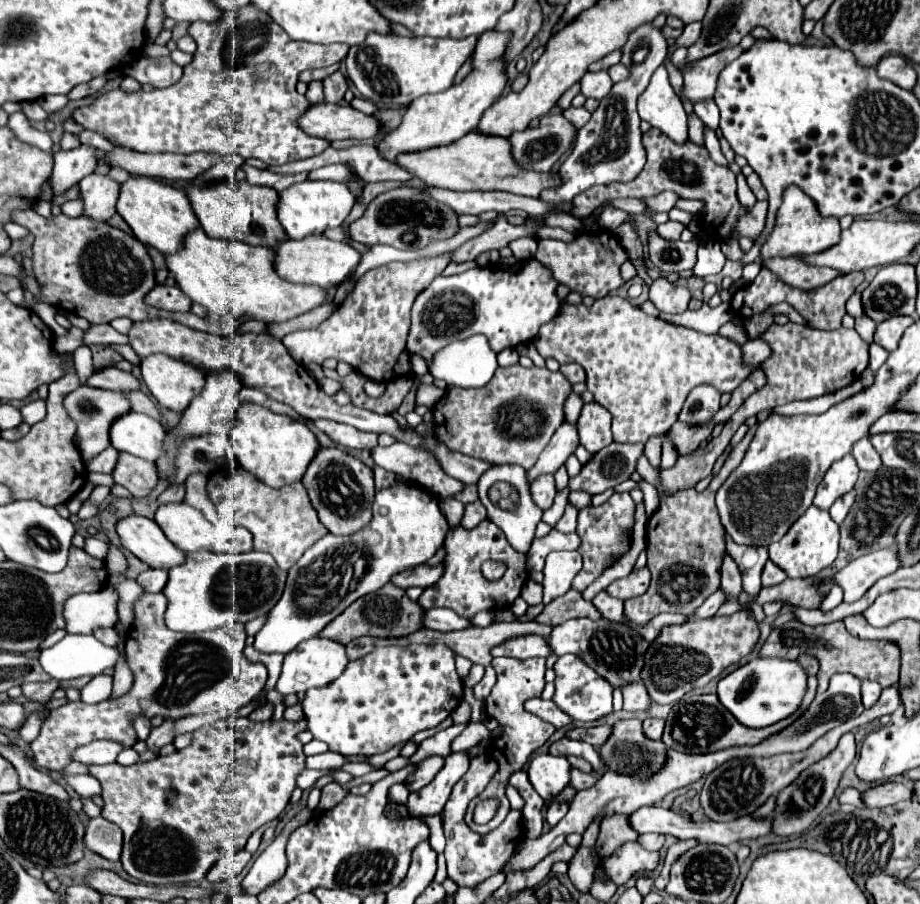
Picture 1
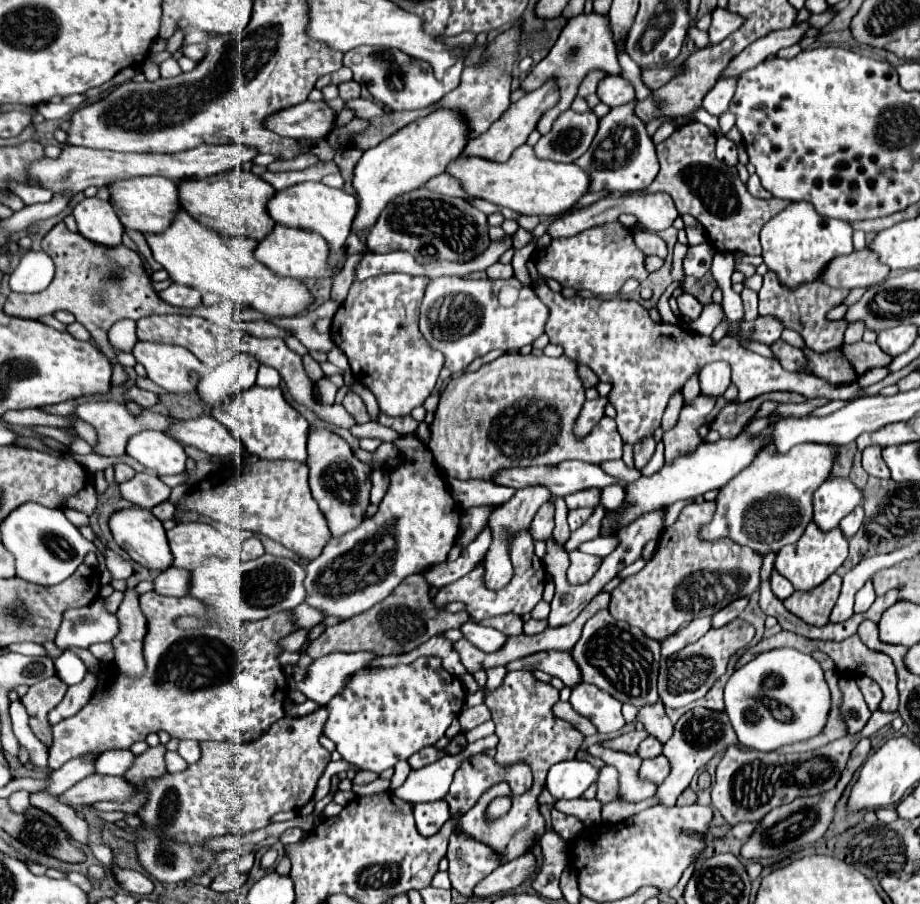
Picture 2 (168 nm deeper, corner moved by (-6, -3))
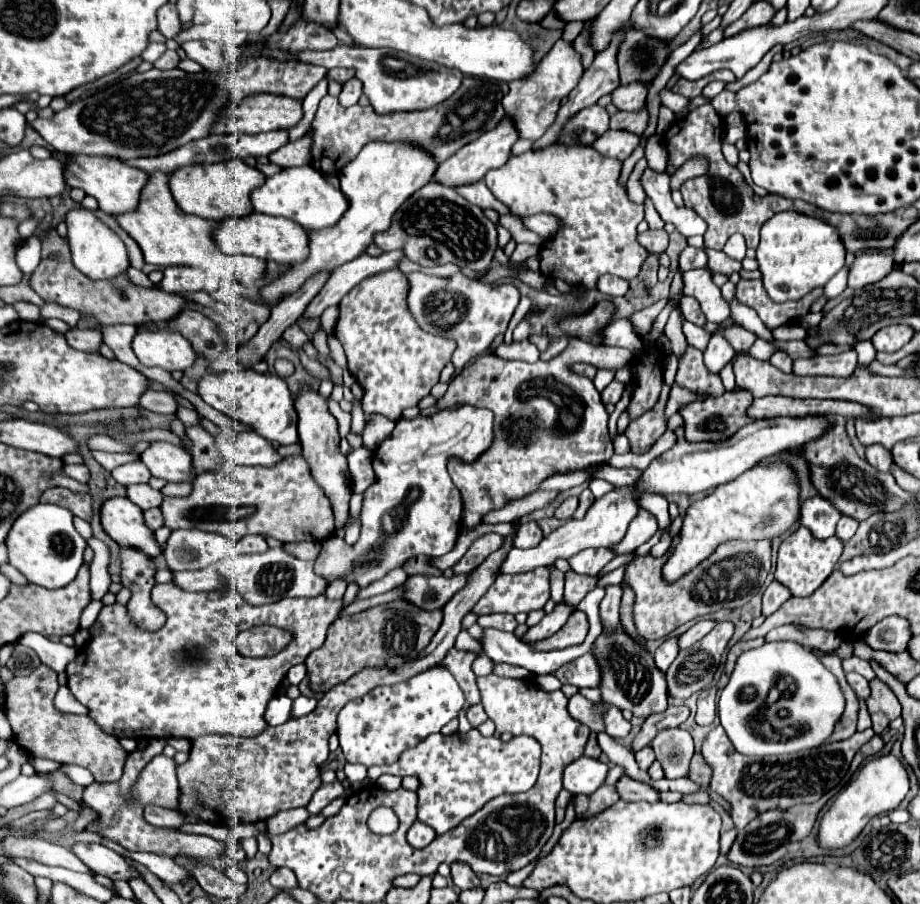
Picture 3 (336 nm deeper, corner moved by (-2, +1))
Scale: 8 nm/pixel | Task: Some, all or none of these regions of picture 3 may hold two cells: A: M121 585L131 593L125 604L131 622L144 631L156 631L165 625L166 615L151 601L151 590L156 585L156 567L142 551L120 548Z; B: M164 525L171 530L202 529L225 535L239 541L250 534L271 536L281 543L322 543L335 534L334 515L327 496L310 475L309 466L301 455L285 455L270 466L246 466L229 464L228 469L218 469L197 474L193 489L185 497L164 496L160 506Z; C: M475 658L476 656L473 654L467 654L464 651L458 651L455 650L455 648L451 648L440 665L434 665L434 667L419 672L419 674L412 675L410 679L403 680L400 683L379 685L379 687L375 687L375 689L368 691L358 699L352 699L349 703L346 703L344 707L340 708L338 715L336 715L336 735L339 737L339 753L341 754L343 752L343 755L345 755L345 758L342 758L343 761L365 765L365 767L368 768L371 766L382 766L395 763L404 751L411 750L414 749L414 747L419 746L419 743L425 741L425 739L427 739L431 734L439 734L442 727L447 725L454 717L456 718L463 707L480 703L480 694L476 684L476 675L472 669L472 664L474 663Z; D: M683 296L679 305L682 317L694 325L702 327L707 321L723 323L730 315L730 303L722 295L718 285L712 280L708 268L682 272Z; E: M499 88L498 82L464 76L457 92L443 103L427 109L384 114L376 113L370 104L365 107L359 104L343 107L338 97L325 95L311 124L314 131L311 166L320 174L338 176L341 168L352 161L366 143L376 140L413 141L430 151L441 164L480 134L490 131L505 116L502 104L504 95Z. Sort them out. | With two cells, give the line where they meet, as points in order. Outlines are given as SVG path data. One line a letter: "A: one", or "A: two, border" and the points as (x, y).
A: one
B: one
C: two, border (439, 665), (445, 667), (450, 672), (467, 704)
D: two, border (683, 296), (685, 294), (691, 295), (699, 303), (699, 308), (704, 314), (706, 321)
E: one

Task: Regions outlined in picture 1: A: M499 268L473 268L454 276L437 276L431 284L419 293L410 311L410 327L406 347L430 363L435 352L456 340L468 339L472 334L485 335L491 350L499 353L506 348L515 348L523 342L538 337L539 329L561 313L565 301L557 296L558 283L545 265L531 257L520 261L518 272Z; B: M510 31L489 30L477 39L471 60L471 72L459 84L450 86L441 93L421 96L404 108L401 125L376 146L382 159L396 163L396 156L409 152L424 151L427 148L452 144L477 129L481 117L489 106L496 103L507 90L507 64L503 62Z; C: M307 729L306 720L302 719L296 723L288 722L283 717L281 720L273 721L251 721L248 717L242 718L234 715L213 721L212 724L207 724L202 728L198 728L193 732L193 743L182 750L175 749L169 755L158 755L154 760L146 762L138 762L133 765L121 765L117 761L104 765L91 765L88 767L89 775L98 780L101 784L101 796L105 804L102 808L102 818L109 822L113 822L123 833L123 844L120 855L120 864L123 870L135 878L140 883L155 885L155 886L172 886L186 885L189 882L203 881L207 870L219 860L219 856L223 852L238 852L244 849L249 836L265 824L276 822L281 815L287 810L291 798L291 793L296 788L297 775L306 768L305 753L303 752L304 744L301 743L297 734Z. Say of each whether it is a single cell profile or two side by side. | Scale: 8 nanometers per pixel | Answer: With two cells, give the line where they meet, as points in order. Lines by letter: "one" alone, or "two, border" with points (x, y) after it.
A: one
B: one
C: one

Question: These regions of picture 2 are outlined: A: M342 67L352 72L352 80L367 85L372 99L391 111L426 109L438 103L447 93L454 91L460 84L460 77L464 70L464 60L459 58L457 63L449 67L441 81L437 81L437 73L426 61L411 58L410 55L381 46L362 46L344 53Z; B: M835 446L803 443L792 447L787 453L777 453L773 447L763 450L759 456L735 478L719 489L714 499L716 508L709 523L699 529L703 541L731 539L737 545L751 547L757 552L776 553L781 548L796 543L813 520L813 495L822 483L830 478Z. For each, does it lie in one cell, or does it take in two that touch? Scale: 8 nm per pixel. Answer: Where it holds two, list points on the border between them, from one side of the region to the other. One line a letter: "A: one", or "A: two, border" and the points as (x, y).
A: one
B: one

